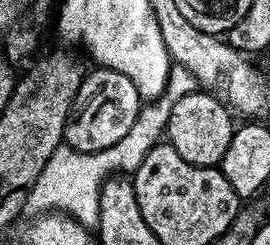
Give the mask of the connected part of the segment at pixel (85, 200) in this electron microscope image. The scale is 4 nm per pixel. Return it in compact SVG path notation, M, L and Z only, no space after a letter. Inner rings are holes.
M178 65L172 66L171 79L167 83L167 92L160 99L148 102L146 106L140 110L139 120L133 125L133 129L129 129L127 136L121 141L117 141L117 145L113 145L104 151L94 151L93 153L85 153L84 151L74 151L73 148L61 145L55 151L53 157L49 159L41 177L37 179L29 197L27 198L26 210L32 211L32 216L43 217L48 213L62 213L72 219L79 220L84 227L95 229L99 226L99 200L103 194L105 184L116 173L133 173L141 165L141 161L145 161L145 157L155 148L155 144L164 138L167 122L173 113L173 107L181 97L190 95L196 90L197 80L191 72L186 68Z

